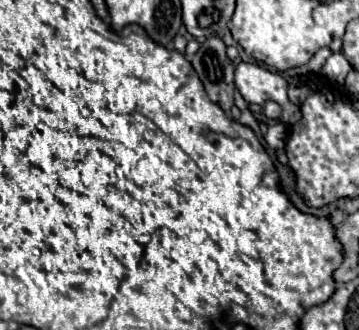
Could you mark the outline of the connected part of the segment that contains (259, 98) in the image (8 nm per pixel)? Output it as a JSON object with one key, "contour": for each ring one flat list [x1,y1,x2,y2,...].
{"contour":[[242,61,236,67,236,87,248,103,256,105,264,105,266,101,276,101,282,105,288,99,286,77,282,77,282,73,262,69,256,63]]}

